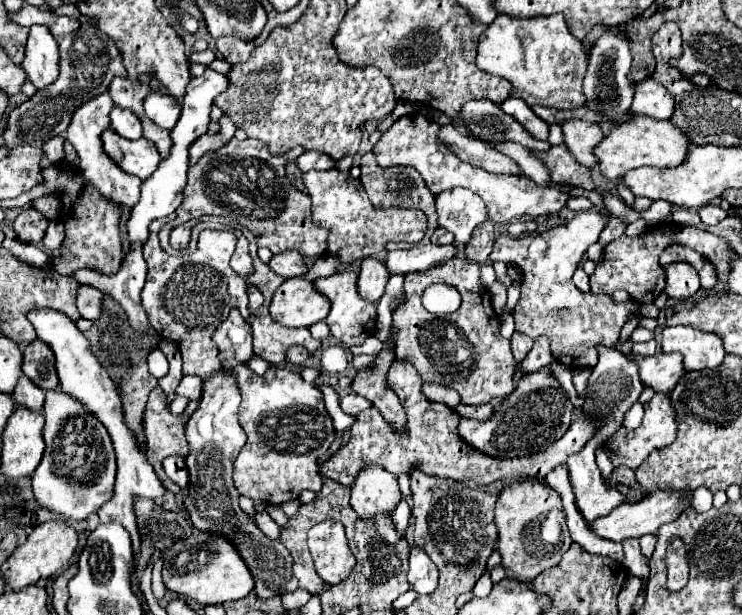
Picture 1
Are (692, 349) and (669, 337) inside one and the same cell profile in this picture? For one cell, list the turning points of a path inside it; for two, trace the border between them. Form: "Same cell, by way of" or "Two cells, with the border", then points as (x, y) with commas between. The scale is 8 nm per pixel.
Same cell, by way of (681, 343)

